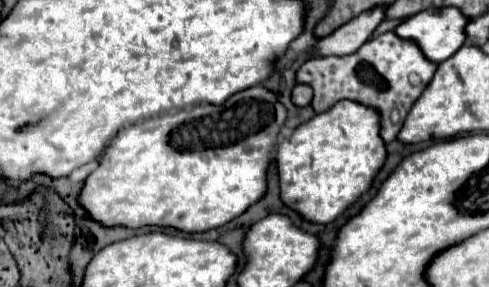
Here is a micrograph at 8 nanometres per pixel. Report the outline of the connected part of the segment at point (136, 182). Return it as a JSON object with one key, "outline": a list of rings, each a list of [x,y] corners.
{"outline":[[[255,85],[233,95],[223,105],[195,105],[131,125],[119,131],[111,141],[99,167],[87,177],[79,203],[95,221],[107,227],[127,225],[135,229],[143,225],[161,225],[181,229],[183,233],[221,227],[265,197],[271,155],[285,121],[287,109],[277,93],[263,85]]]}

